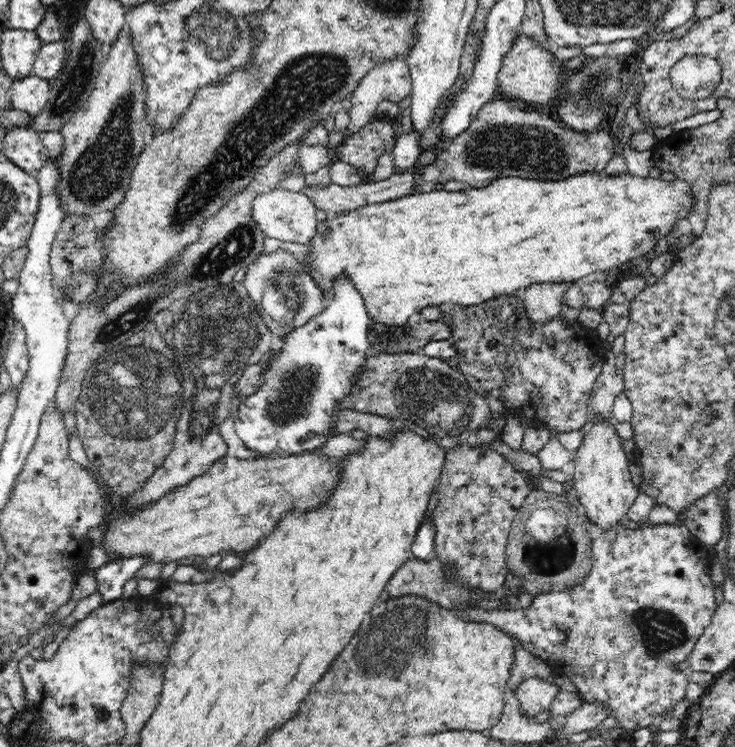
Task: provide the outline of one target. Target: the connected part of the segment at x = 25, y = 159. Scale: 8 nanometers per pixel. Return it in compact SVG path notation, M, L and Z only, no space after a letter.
M30 127L6 130L1 150L16 167L29 173L40 171L50 158L39 133Z

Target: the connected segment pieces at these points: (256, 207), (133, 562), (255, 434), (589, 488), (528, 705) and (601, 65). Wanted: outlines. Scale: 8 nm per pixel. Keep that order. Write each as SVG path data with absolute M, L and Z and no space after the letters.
M272 189L264 194L258 194L252 200L252 217L256 221L262 234L268 238L278 238L286 242L296 242L296 244L307 245L313 238L317 224L316 207L310 201L306 193L294 192L286 189Z
M145 558L114 560L100 569L94 570L96 571L97 588L102 594L104 602L122 599L124 584L147 563L148 560Z
M338 273L337 276L334 276L329 290L331 290L332 298L326 301L324 310L319 315L316 315L315 318L312 318L308 324L304 324L304 326L292 331L284 340L282 340L282 342L284 342L282 348L271 354L271 361L263 372L262 384L254 394L247 396L243 402L239 404L238 410L236 410L234 416L232 416L233 430L236 431L236 435L238 435L240 440L244 442L246 448L258 452L262 457L287 457L290 455L297 455L298 453L308 451L309 449L326 446L326 442L328 442L329 438L334 435L330 430L336 426L336 410L343 409L340 407L340 403L338 403L337 400L341 399L349 392L353 377L360 372L360 368L364 366L364 362L366 362L366 358L370 353L368 348L370 348L370 334L373 328L372 320L370 319L366 305L364 305L362 296L356 292L356 288L354 288L354 284L352 284L347 273Z
M594 422L592 430L586 434L582 446L579 446L578 452L575 452L573 457L574 465L570 468L572 487L576 490L575 494L577 494L578 501L580 502L578 511L594 526L603 531L612 531L614 528L619 528L619 523L625 515L628 515L631 506L636 501L636 496L640 493L632 482L632 477L630 477L629 458L623 451L622 440L617 431L612 428L612 424L608 424L608 422Z
M530 677L523 680L514 691L520 703L520 708L526 715L536 716L549 708L552 700L558 696L562 688L557 684L550 683L542 677Z
M594 58L582 66L580 72L572 74L566 82L566 96L558 106L558 116L569 130L592 132L596 130L608 110L614 106L614 98L620 92L620 78L622 78L622 64L612 58Z

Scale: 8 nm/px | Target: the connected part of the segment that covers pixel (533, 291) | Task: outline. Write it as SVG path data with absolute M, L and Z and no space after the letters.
M534 281L524 290L526 312L536 321L548 321L562 310L569 283L564 281Z

